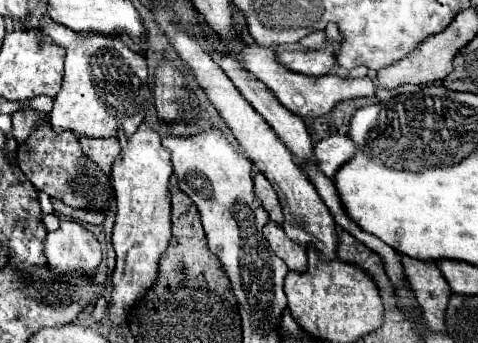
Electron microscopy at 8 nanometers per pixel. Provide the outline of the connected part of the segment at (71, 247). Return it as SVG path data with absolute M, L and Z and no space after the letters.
M62 222L60 228L56 232L48 232L46 238L46 258L48 258L48 266L58 272L58 274L94 274L102 254L100 254L100 242L96 240L96 236L86 230L80 222Z

